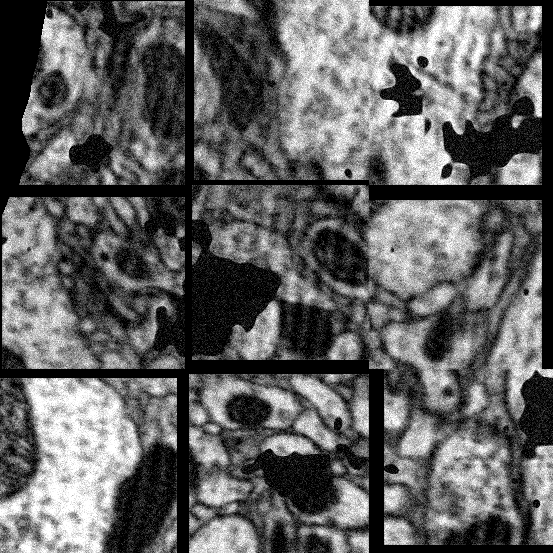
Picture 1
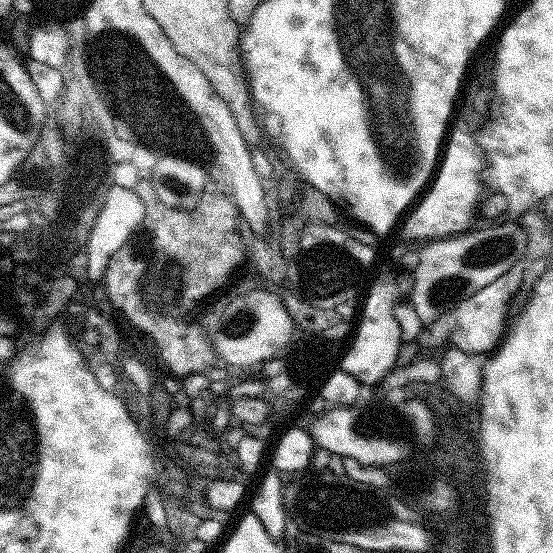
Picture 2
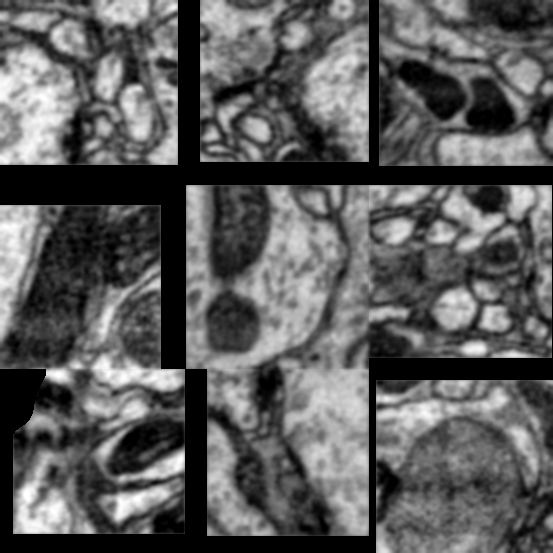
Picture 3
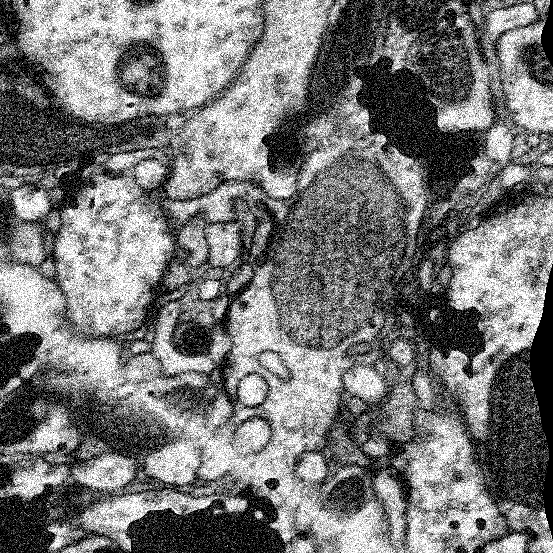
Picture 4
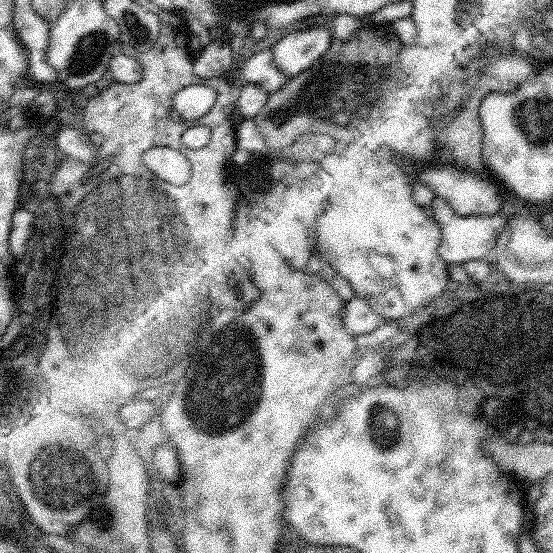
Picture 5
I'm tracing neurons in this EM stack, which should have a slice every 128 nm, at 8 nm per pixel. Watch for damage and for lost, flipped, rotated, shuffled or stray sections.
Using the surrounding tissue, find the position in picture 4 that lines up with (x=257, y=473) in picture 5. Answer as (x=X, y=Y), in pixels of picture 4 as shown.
(x=271, y=50)

